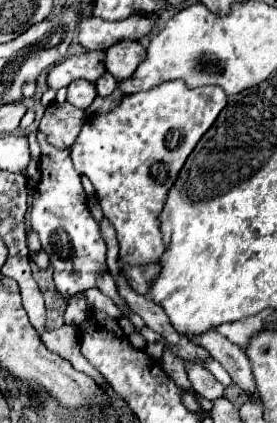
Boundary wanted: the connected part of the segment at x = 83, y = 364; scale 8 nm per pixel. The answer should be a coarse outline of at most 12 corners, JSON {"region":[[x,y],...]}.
{"region":[[62,325],[39,335],[44,345],[90,375],[98,385],[106,379],[82,357],[78,331]]}

